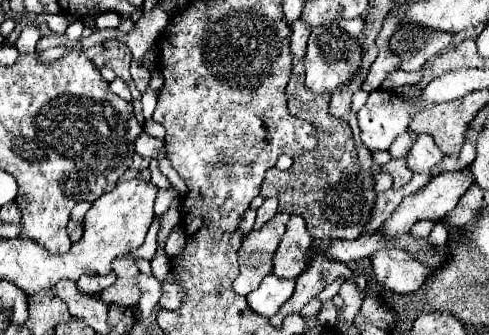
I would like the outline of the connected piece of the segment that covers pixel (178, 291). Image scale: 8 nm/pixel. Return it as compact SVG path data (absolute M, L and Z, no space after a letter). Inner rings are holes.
M162 283L162 295L159 304L168 310L177 310L183 304L185 298L185 290L181 284L167 284Z

